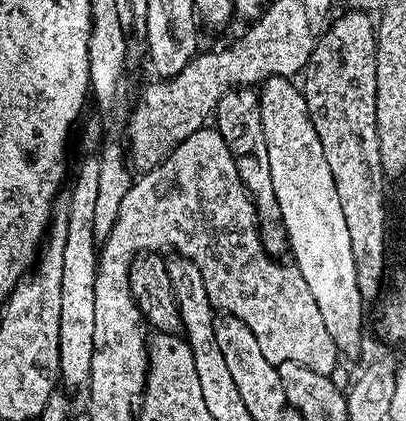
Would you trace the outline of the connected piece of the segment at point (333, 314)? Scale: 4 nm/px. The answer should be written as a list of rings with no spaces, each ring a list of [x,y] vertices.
[[[269,77],[258,89],[262,131],[266,135],[266,151],[270,155],[270,179],[274,183],[274,195],[282,211],[288,249],[293,257],[291,260],[302,279],[306,279],[306,287],[310,287],[314,303],[318,303],[322,323],[326,323],[326,331],[330,331],[330,339],[334,339],[341,354],[356,353],[360,349],[360,328],[363,325],[365,328],[366,325],[366,302],[358,291],[349,230],[342,215],[334,178],[322,155],[322,146],[307,113],[306,99],[301,96],[301,90],[292,84],[287,77]]]

